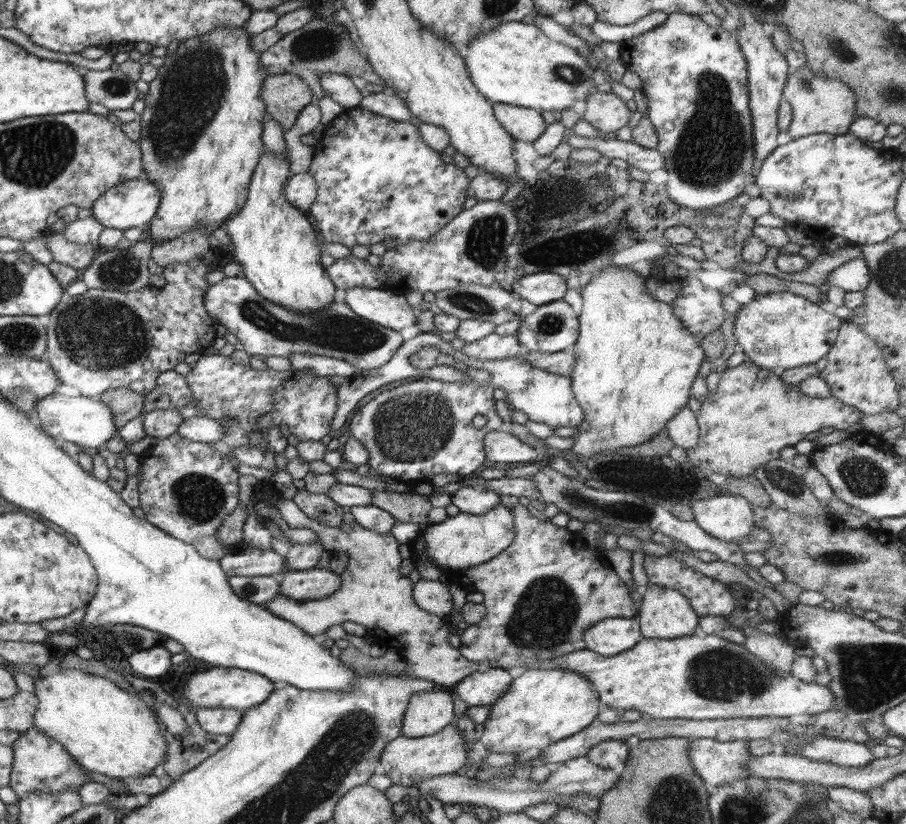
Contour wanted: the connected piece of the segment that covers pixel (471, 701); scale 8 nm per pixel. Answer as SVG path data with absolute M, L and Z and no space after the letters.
M506 669L477 671L463 678L451 691L468 707L492 706L508 692L512 679Z

